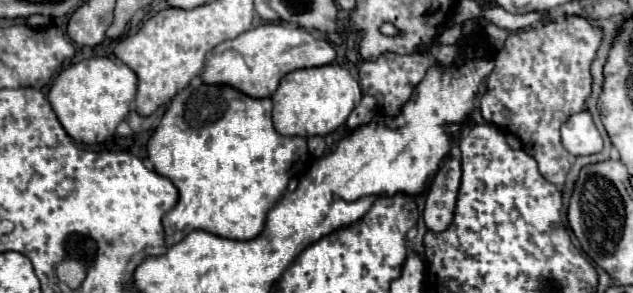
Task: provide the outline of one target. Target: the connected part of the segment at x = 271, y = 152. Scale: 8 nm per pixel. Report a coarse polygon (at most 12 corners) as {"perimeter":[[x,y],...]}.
{"perimeter":[[188,84],[148,142],[190,230],[256,238],[304,138],[270,98]]}

